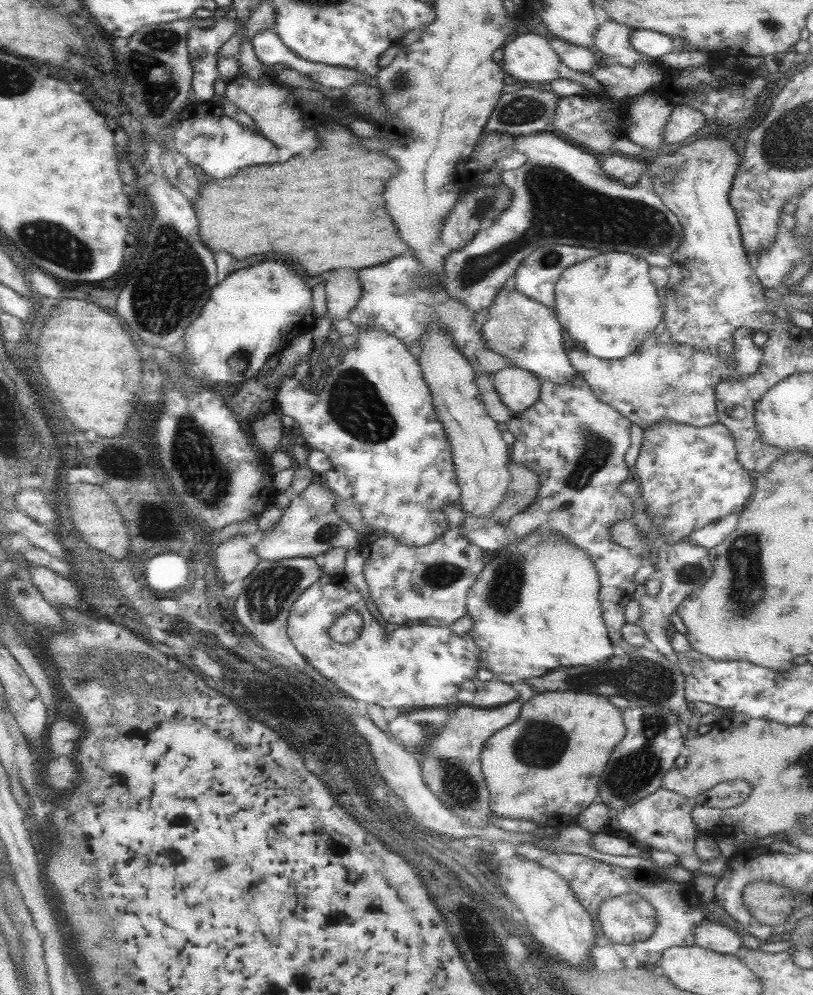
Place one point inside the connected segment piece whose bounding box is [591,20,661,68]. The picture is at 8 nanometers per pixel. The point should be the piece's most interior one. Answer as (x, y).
(611, 38)

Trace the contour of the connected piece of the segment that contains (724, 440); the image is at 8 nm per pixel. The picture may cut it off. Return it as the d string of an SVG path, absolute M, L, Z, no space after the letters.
M661 421L643 431L639 454L631 470L632 478L640 486L641 500L647 516L663 534L665 542L677 542L691 532L718 521L729 514L738 514L746 505L753 490L754 476L737 462L733 437L726 426L713 423L707 426L689 426L671 421Z

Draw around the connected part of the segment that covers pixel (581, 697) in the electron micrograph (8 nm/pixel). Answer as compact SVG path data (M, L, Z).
M543 691L542 693L535 692L531 698L523 700L519 708L519 714L517 718L503 726L501 730L497 730L495 734L491 734L481 747L479 754L480 758L480 771L485 782L485 786L489 792L489 810L497 817L511 818L513 820L526 820L532 823L543 823L545 817L553 816L577 816L579 815L587 805L593 802L593 799L597 796L598 784L597 776L601 774L601 770L605 768L605 762L611 754L611 750L615 744L617 744L625 734L625 727L621 718L621 711L613 706L607 697L599 696L598 694L585 694L579 691Z

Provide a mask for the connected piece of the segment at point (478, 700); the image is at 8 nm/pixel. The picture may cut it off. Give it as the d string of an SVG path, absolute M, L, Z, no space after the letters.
M493 678L485 681L483 686L476 688L469 705L479 708L493 708L513 702L523 691L510 684L495 681Z

